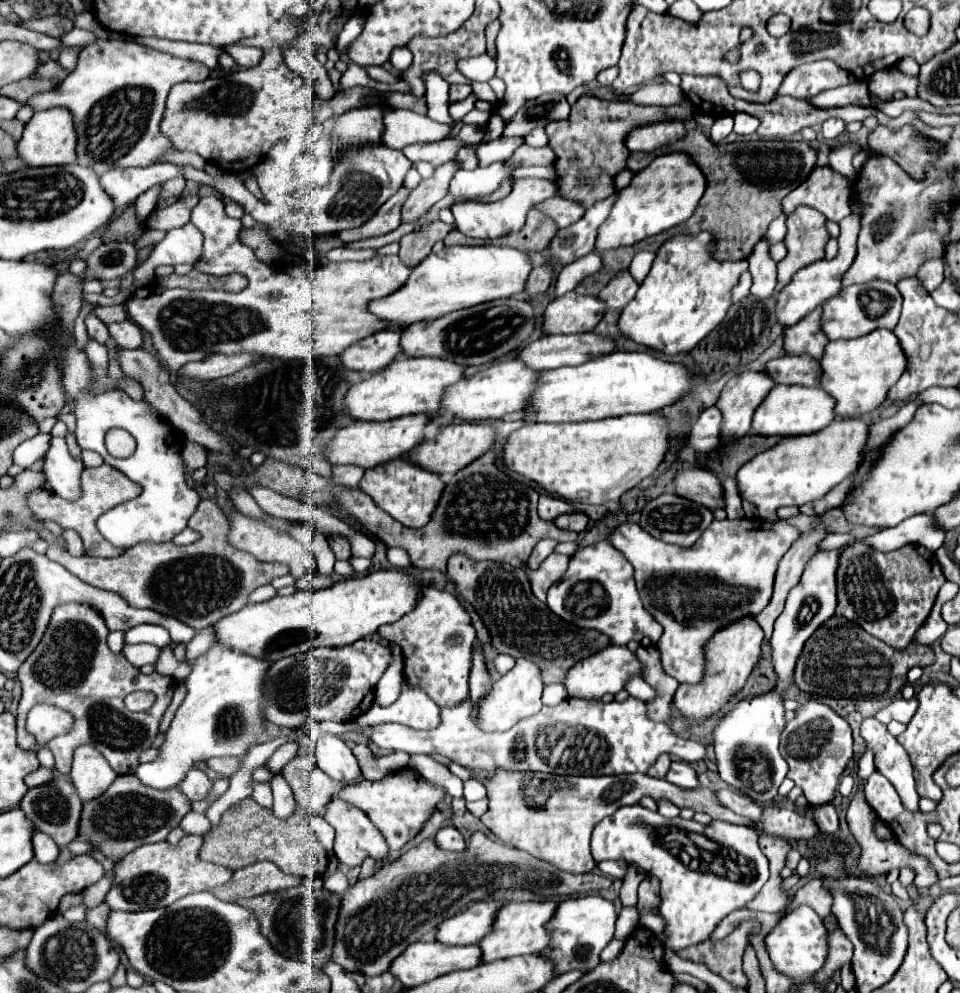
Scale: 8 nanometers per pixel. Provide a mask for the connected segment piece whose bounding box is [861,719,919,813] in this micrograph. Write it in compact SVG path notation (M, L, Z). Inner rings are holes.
M867 719L861 725L861 735L867 747L875 751L875 767L895 785L903 807L911 813L919 811L919 795L915 791L913 767L905 749L887 731L887 727L875 719Z

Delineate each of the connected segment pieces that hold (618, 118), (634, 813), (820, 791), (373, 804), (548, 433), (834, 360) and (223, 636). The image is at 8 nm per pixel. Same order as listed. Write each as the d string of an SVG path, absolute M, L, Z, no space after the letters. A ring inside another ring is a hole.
M583 95L571 107L567 119L557 119L547 123L545 131L549 137L549 147L555 151L553 163L553 185L557 193L565 199L579 203L583 209L593 207L615 191L615 177L627 169L629 149L625 147L627 135L645 125L673 119L689 119L691 115L681 107L659 107L659 105L635 105L621 101L603 101L591 95Z
M627 805L617 813L605 817L591 835L593 859L599 863L603 859L625 859L639 867L647 867L647 873L657 877L661 883L661 915L667 921L667 947L677 951L695 943L705 941L711 929L735 909L743 909L749 901L757 897L761 887L769 879L769 861L757 845L759 833L751 827L731 825L723 821L711 821L709 825L699 825L695 821L685 821L681 817L665 819L655 811L641 805ZM695 835L703 835L709 841L705 845L695 843Z
M801 703L795 719L791 719L781 733L781 755L789 763L787 777L803 789L809 805L831 803L835 797L835 789L839 787L839 777L853 757L851 727L825 703Z
M407 767L399 773L389 773L381 781L361 781L357 785L349 785L339 795L357 805L371 819L371 823L381 831L389 849L401 849L411 837L417 835L435 805L443 799L445 791L427 783L417 771Z
M623 415L615 419L583 421L577 425L545 425L545 423L525 423L519 431L513 431L503 441L501 463L529 481L539 483L547 493L555 493L567 501L603 505L609 501L619 501L619 497L631 487L639 485L649 477L663 459L667 449L667 425L659 415Z
M875 329L873 333L857 339L831 341L819 359L817 385L835 399L835 415L839 419L855 417L877 409L885 401L885 393L897 383L905 371L905 355L897 337L889 329Z
M385 569L359 579L335 581L331 589L297 591L289 597L277 595L263 603L245 605L237 613L219 619L213 625L215 641L269 663L307 653L313 647L349 645L375 633L381 625L401 619L401 615L417 603L419 589L421 581L413 579L409 573L401 569Z

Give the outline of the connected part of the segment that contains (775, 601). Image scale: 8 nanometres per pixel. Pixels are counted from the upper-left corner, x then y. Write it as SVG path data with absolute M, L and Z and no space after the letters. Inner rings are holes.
M817 529L817 533L811 533L811 535L803 535L799 537L791 549L783 555L781 563L779 563L779 569L777 569L777 575L775 575L775 589L773 589L773 597L769 601L769 605L759 613L755 615L753 619L761 625L763 633L765 633L765 643L771 641L771 635L773 635L773 623L775 619L781 615L781 609L785 605L785 599L787 599L787 593L799 583L801 579L801 573L805 569L805 563L809 561L809 557L817 551L817 543L825 537L827 533L821 533L821 529Z

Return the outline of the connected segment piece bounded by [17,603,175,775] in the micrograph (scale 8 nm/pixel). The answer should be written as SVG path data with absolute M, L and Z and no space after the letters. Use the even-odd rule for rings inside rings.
M59 605L53 611L51 623L43 641L31 653L31 657L19 667L17 679L23 687L17 713L17 743L21 749L35 749L35 737L25 728L27 713L33 705L55 705L73 715L73 727L67 735L51 739L45 747L55 755L55 769L69 775L71 757L75 747L93 745L109 761L117 775L131 775L137 771L139 753L149 749L159 733L159 721L173 699L173 677L159 673L141 675L123 655L115 655L107 647L107 633L103 617L87 605ZM131 691L151 691L157 695L153 709L153 723L145 723L145 713L129 713L125 709L125 695Z

